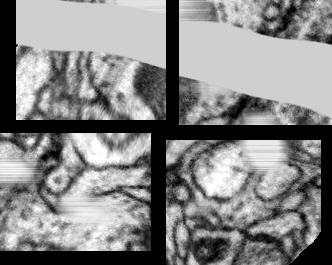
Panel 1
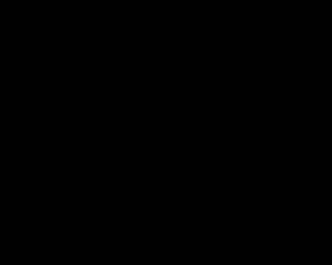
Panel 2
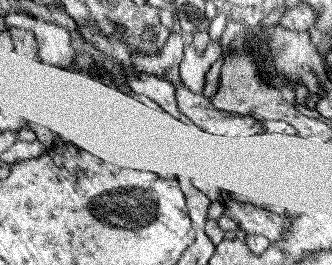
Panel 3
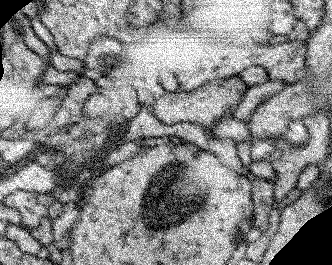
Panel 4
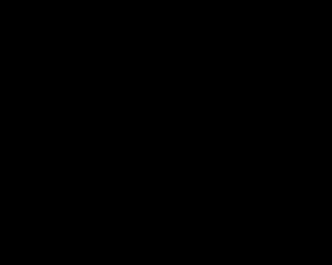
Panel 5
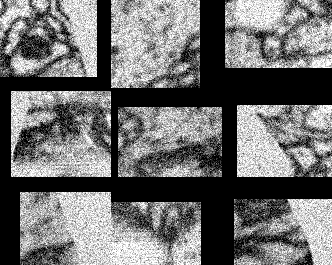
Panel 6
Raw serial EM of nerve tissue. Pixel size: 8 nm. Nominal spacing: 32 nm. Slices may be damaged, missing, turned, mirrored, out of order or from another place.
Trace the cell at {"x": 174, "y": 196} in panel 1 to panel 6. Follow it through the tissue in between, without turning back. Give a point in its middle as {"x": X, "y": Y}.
{"x": 39, "y": 3}

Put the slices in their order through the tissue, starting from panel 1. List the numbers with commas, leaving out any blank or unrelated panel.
1, 6, 4, 3

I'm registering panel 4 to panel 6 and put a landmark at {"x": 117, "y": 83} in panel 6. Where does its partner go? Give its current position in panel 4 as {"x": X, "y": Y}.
{"x": 115, "y": 199}

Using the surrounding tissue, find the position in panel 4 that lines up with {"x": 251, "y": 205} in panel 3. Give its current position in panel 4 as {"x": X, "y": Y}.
{"x": 257, "y": 106}

